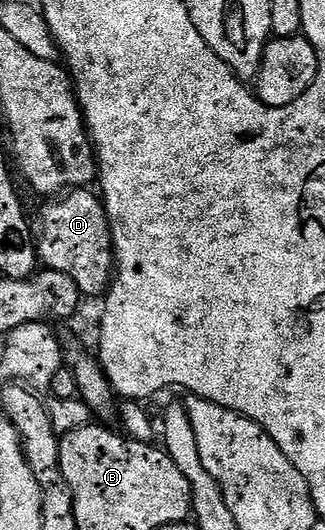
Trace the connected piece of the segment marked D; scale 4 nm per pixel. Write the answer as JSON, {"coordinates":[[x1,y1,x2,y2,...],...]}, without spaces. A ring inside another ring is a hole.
{"coordinates":[[92,189,70,190,56,200,49,200,41,210,37,252,48,269,63,272,75,280,86,299,100,299,108,291,115,273,113,229,105,215,105,204]]}

